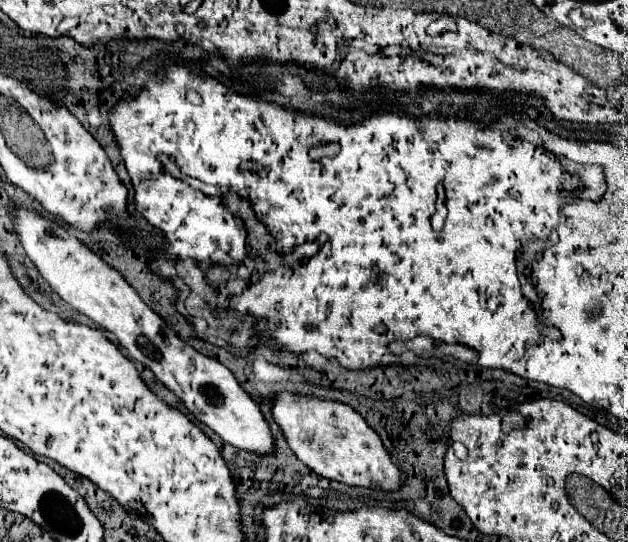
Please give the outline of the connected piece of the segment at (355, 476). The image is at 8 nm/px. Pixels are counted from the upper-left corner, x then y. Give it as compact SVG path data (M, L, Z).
M292 392L276 394L270 404L274 422L282 428L288 446L316 474L348 486L374 486L382 490L396 490L402 484L400 470L392 464L380 436L352 406Z

